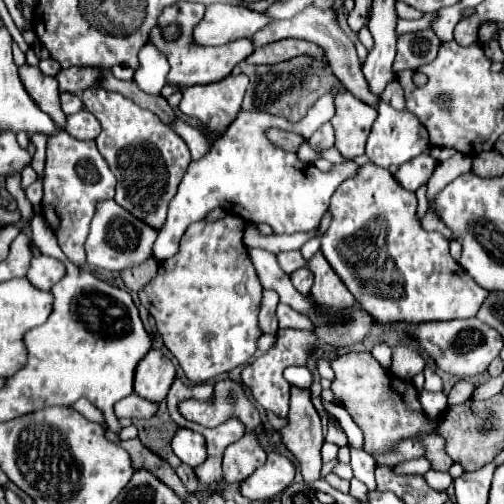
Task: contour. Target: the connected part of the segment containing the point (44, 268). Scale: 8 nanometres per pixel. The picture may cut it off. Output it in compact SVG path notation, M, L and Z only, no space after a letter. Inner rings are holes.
M47 255L35 257L27 273L27 279L41 291L49 291L61 277L65 277L65 263Z

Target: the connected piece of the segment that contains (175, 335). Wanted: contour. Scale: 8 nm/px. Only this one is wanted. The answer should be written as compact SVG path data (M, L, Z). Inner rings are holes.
M225 215L217 221L201 219L189 225L179 253L159 263L159 275L139 291L139 299L155 317L165 347L177 357L187 379L205 383L245 365L257 351L261 291L257 271L243 245L243 219ZM207 333L215 335L213 341L205 341Z

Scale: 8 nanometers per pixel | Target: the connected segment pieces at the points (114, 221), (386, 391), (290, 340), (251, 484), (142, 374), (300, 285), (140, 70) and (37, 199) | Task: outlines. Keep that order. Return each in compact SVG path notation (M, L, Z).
M113 199L101 201L101 205L97 205L97 213L89 225L89 237L85 241L87 263L107 271L125 271L129 267L141 265L153 255L153 243L157 235L157 229L145 225L145 221L137 221L137 217L133 217L127 209L121 209L121 205L117 205Z
M351 351L345 355L337 355L331 361L331 369L335 371L331 391L335 393L337 399L341 399L341 403L351 413L353 421L361 427L365 435L367 453L385 453L401 439L421 437L427 447L425 457L431 461L431 467L439 471L449 471L453 459L445 453L445 441L441 439L441 435L437 435L435 431L437 425L431 423L429 417L425 415L417 391L411 383L401 381L387 373L371 353Z
M279 329L275 335L277 335L275 345L265 355L257 357L251 365L247 365L241 371L241 383L251 391L251 399L255 403L259 403L263 409L273 411L279 417L287 417L291 387L283 377L283 369L289 365L303 365L305 367L319 345L317 345L317 339L313 337L313 333L301 331L301 329Z
M271 451L267 455L267 463L259 467L259 475L251 475L243 481L241 493L247 499L273 499L293 483L297 467L279 451Z
M151 349L135 371L135 393L149 401L163 401L175 379L175 365L163 351Z
M301 267L297 271L291 273L291 281L295 285L295 289L303 295L309 295L309 289L313 285L313 273L307 269L307 267Z
M147 45L139 53L139 65L135 69L135 81L137 85L151 95L159 95L159 91L165 85L165 75L169 73L169 63L165 55L155 49L153 45Z
M35 181L35 183L25 191L25 195L27 195L27 199L29 199L33 205L41 203L41 197L43 197L43 183L41 183L41 181Z

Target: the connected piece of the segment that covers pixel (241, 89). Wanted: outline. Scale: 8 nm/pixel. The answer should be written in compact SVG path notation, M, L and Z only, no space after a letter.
M241 73L241 75L229 75L229 77L225 77L225 79L217 81L217 83L187 87L187 89L183 89L183 99L179 103L179 111L183 115L187 115L187 117L197 119L203 125L205 133L221 135L233 123L237 113L241 111L241 101L243 101L247 83L249 83L249 79Z

